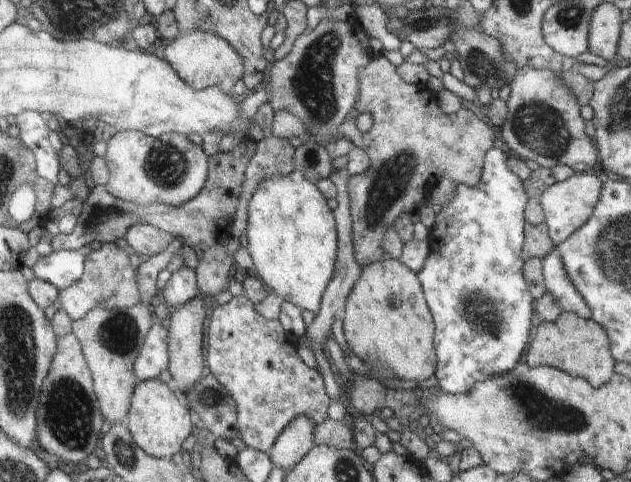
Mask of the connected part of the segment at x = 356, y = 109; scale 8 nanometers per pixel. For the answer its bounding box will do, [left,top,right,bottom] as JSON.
[338,54,497,267]

